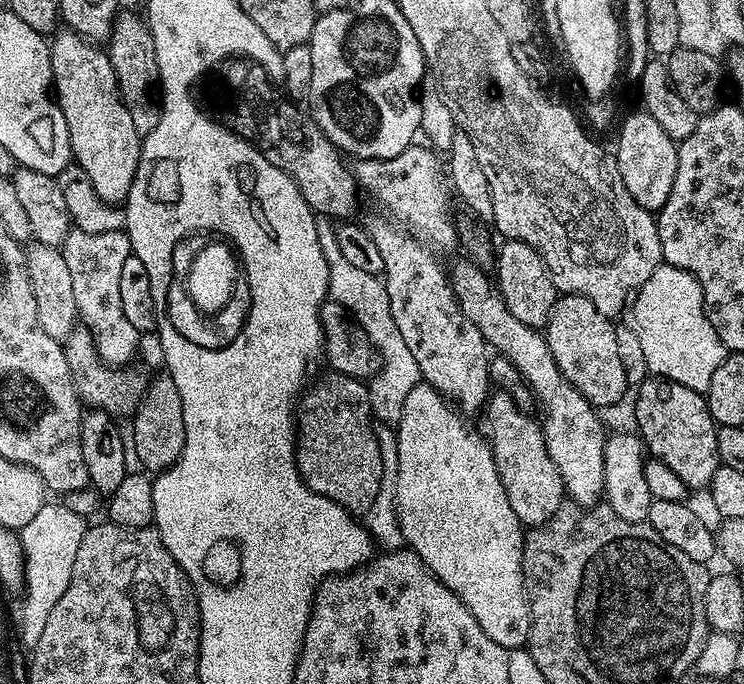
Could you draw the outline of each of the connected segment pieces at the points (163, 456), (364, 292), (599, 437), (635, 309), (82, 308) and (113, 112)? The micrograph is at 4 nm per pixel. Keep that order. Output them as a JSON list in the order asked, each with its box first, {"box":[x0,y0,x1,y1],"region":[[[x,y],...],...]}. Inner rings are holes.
[{"box":[130,374,186,474],"region":[[[161,374],[153,380],[151,377],[144,397],[140,399],[131,420],[130,431],[134,438],[132,448],[135,459],[136,456],[140,459],[139,467],[152,474],[159,474],[165,468],[171,468],[182,454],[186,438],[186,426],[182,422],[182,394],[178,394],[178,386],[174,386],[171,376]]]},{"box":[317,215,422,426],"region":[[[317,215],[318,240],[322,246],[322,254],[326,254],[326,262],[330,270],[328,279],[328,295],[338,301],[348,311],[348,315],[356,320],[366,330],[370,342],[374,342],[376,353],[380,356],[380,370],[372,377],[368,384],[368,400],[372,403],[372,415],[389,426],[399,424],[402,418],[402,406],[406,406],[406,397],[414,386],[422,383],[418,370],[418,361],[414,354],[410,354],[398,325],[394,323],[394,314],[390,314],[390,298],[383,279],[374,274],[366,274],[357,270],[344,255],[338,246],[336,229],[333,221],[327,216]]]},{"box":[450,258,606,510],"region":[[[472,258],[456,260],[450,264],[450,279],[458,306],[462,310],[462,314],[466,314],[466,318],[470,318],[470,322],[474,322],[474,326],[478,326],[478,330],[488,343],[489,349],[496,351],[497,348],[516,367],[517,374],[525,380],[521,381],[526,385],[534,400],[536,396],[537,402],[540,403],[540,408],[544,411],[542,427],[546,450],[550,454],[550,458],[554,458],[554,466],[558,466],[558,474],[564,483],[567,499],[573,505],[585,510],[597,507],[604,496],[604,441],[606,439],[604,424],[596,417],[598,415],[597,409],[565,378],[562,370],[558,370],[554,358],[548,353],[545,333],[525,326],[523,322],[518,322],[518,318],[514,318],[514,314],[510,314],[510,310],[506,310],[506,302],[496,286],[495,279],[489,273],[487,276],[483,271],[487,272]]]},{"box":[626,263,726,393],"region":[[[661,263],[636,291],[626,309],[626,325],[639,339],[653,377],[673,380],[707,393],[714,370],[722,366],[726,349],[704,313],[702,286],[686,268]]]},{"box":[62,227,142,366],"region":[[[73,227],[64,239],[62,251],[66,266],[70,270],[70,282],[74,282],[74,302],[83,327],[92,333],[96,353],[109,366],[124,366],[136,352],[136,343],[142,334],[130,326],[130,318],[122,314],[120,276],[126,258],[132,256],[132,247],[127,231],[86,234],[81,228]]]},{"box":[50,30,142,206],"region":[[[74,30],[57,31],[51,39],[50,47],[54,99],[66,118],[66,130],[70,138],[73,161],[79,168],[86,170],[86,178],[90,178],[94,190],[98,193],[98,198],[102,198],[113,206],[123,205],[128,199],[128,191],[138,170],[142,133],[134,126],[134,118],[130,118],[130,110],[122,98],[116,81],[114,66],[103,47],[84,39]]]}]

